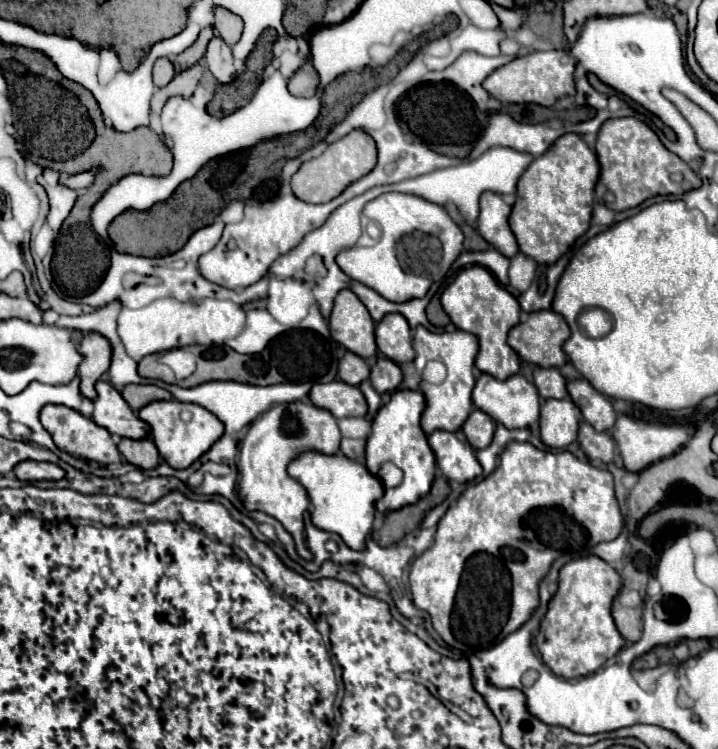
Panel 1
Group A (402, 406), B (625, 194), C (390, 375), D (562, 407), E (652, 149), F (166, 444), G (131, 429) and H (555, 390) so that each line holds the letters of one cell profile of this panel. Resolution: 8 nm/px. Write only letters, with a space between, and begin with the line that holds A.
A
B E
C
D
F
G
H

